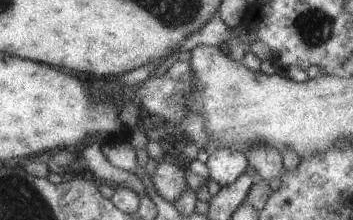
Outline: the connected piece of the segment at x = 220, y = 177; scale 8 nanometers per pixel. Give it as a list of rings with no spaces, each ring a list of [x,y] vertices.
[[[233,147],[218,148],[208,156],[209,179],[216,181],[220,187],[235,182],[248,165],[243,152]]]

